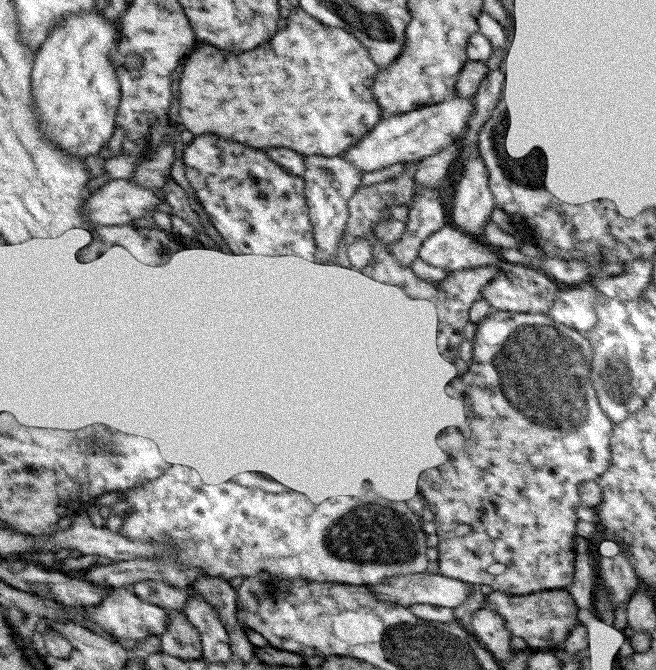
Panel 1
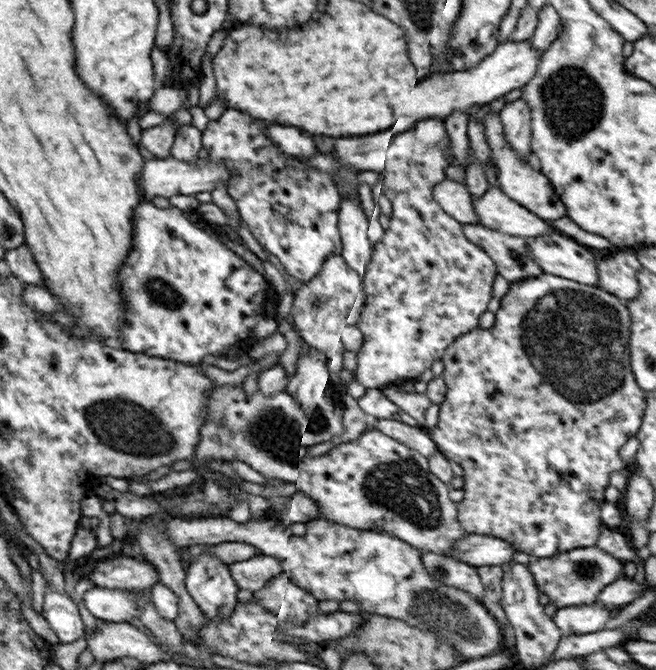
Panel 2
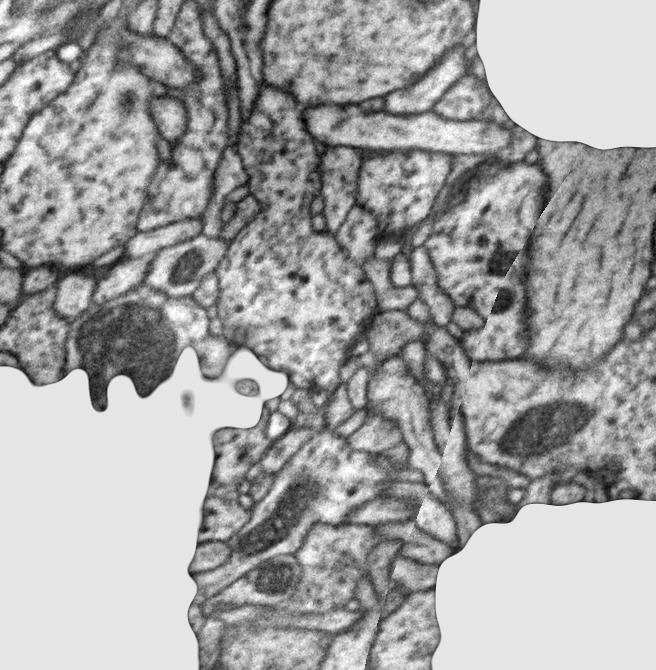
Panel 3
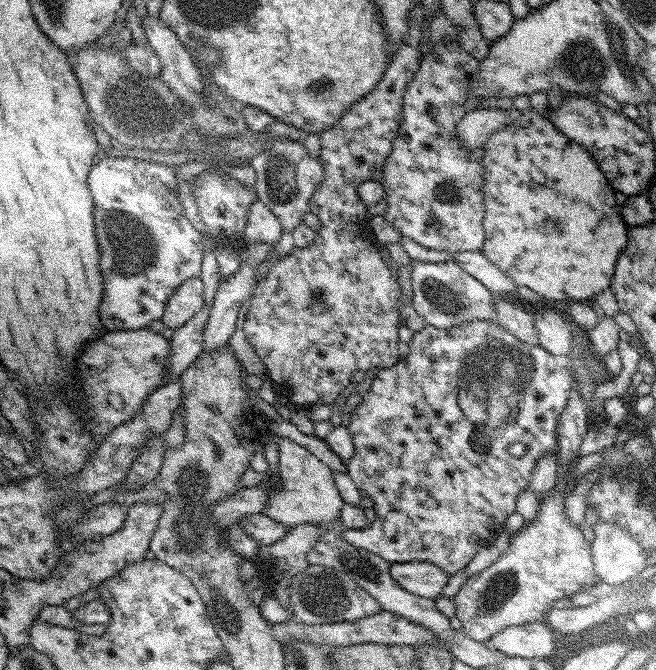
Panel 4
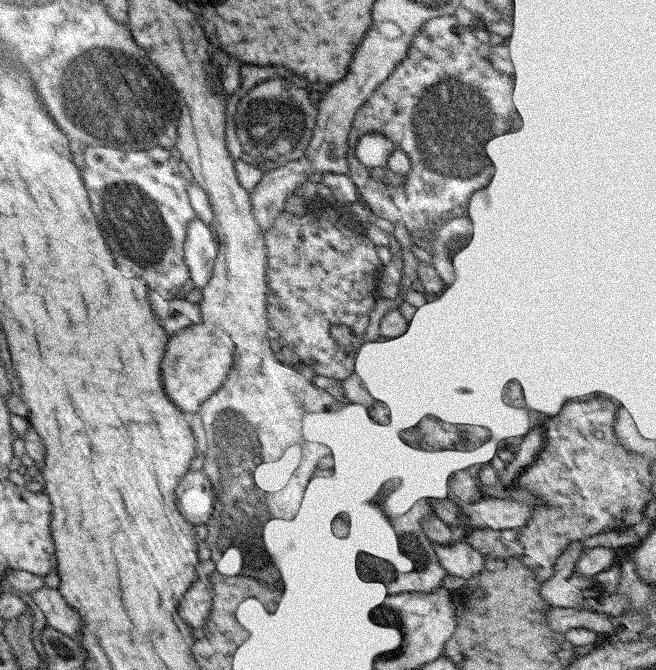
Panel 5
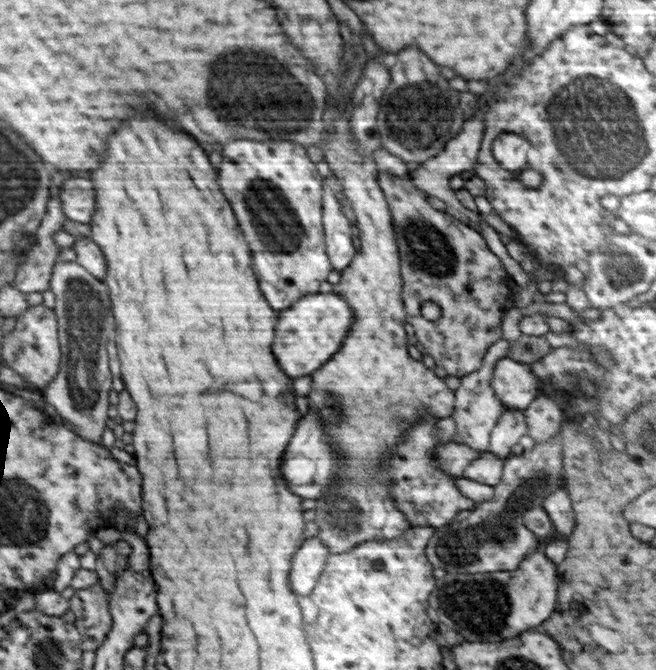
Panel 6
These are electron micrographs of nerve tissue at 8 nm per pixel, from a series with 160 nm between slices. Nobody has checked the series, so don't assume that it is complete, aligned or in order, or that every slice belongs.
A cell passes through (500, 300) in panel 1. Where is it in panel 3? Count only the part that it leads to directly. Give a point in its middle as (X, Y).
(126, 275)

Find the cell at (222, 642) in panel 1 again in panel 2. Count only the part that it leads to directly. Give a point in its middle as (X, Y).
(209, 582)

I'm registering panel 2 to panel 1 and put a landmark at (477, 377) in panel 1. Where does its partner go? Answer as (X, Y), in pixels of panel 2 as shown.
(505, 337)

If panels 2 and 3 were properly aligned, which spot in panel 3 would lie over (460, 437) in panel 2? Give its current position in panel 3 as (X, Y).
(246, 444)

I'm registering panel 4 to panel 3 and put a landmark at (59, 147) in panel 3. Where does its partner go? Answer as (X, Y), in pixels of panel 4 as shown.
(566, 175)

